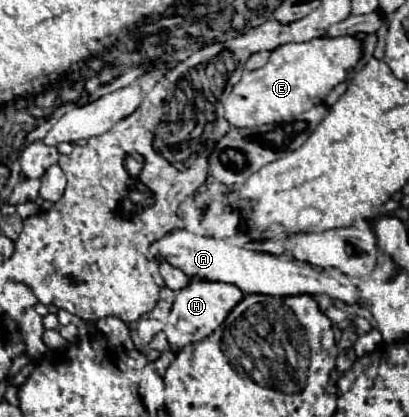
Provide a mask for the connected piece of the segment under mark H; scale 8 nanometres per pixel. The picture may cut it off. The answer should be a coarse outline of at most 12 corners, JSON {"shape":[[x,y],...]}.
{"shape":[[227,284],[175,290],[171,352],[211,336],[243,294]]}

